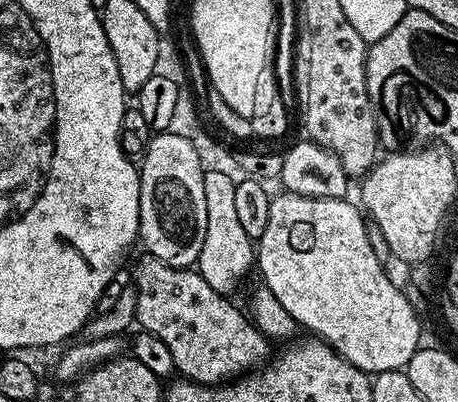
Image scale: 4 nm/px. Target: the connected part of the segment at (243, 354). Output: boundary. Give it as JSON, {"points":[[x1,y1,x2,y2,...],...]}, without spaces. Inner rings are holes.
{"points":[[144,253,142,257,135,262,135,321,144,331,157,336,169,348,175,369,184,379,200,382,203,386,218,386,242,378,244,374,252,373,268,361,267,335,260,332,259,327,244,311,242,314,231,303,232,299,228,295,218,294,216,290,209,288,209,284,205,284,198,269,170,266,148,253]]}

